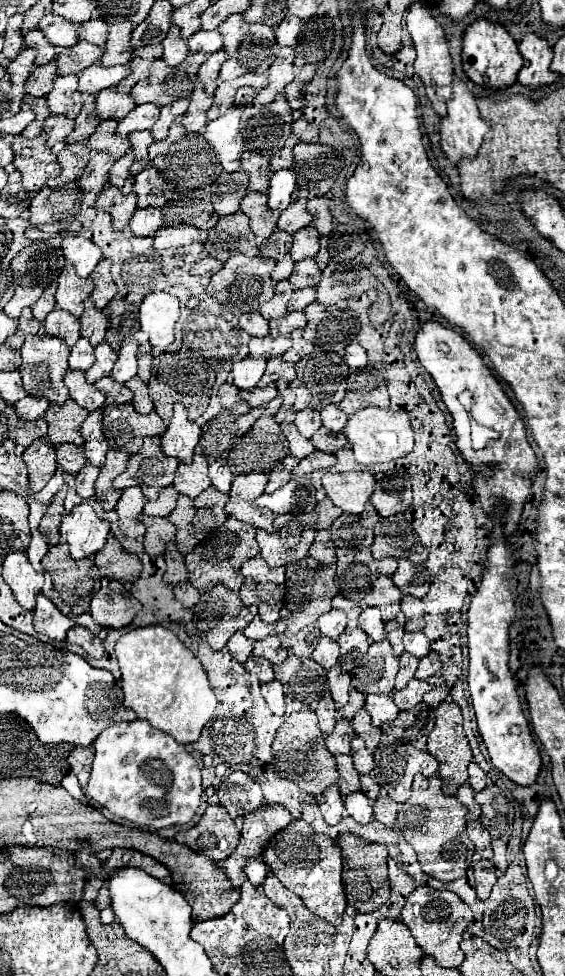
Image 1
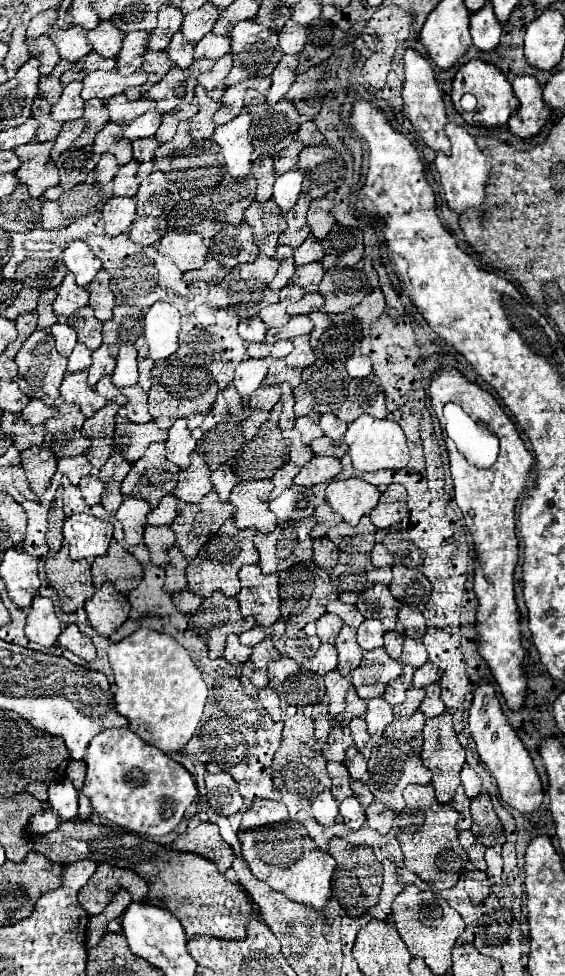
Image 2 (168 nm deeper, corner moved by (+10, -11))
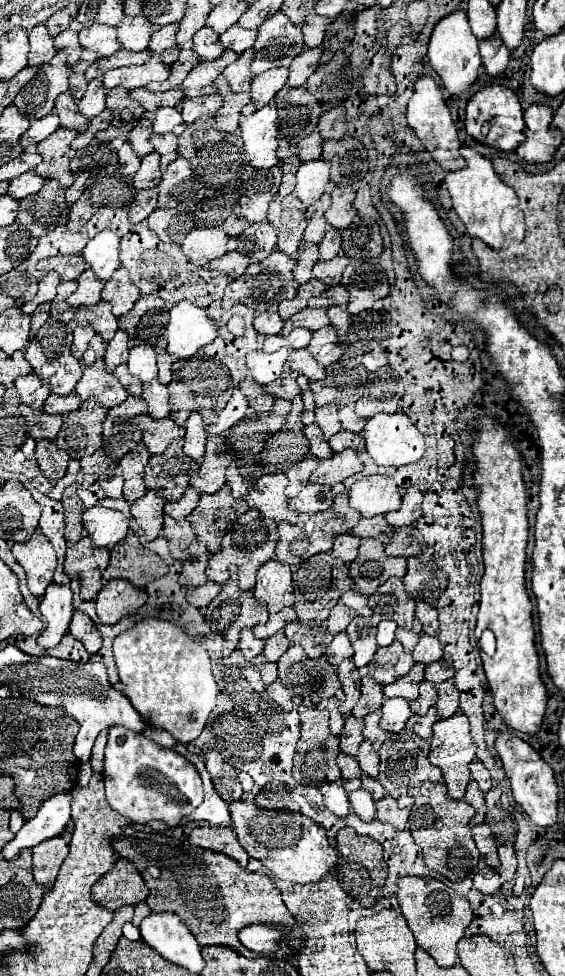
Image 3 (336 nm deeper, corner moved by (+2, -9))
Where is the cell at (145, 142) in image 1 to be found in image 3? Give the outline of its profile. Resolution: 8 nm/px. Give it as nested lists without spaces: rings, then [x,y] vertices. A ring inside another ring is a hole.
[[[155,133],[151,137],[151,143],[155,147],[155,151],[161,155],[161,167],[165,169],[169,163],[173,163],[179,153],[177,153],[177,137],[173,133]]]

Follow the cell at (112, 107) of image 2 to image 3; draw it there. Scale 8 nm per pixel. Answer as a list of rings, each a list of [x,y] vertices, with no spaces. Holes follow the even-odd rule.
[[[145,87],[133,89],[133,91],[131,91],[131,97],[133,97],[135,101],[139,101],[147,111],[157,111],[157,109],[163,107],[163,105],[177,105],[177,103],[179,103],[179,101],[173,99],[173,97],[165,97],[165,93],[153,93],[153,91],[145,89]]]

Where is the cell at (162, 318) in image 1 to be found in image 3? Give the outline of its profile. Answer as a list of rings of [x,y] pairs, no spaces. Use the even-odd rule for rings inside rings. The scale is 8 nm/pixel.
[[[179,301],[175,307],[171,307],[169,323],[165,327],[167,341],[169,341],[167,353],[171,351],[171,355],[181,355],[181,353],[187,353],[187,345],[189,345],[189,351],[191,351],[191,345],[193,347],[201,347],[209,339],[217,337],[217,329],[219,329],[219,325],[205,313],[205,309],[193,305],[191,301]]]

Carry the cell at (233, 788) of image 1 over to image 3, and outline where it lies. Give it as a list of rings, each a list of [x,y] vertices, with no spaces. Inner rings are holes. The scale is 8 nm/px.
[[[205,749],[203,751],[203,761],[205,761],[205,767],[211,775],[211,781],[215,785],[215,791],[227,801],[239,801],[243,797],[243,791],[241,791],[241,783],[237,779],[237,771],[233,765],[229,765],[223,755],[215,749]]]

